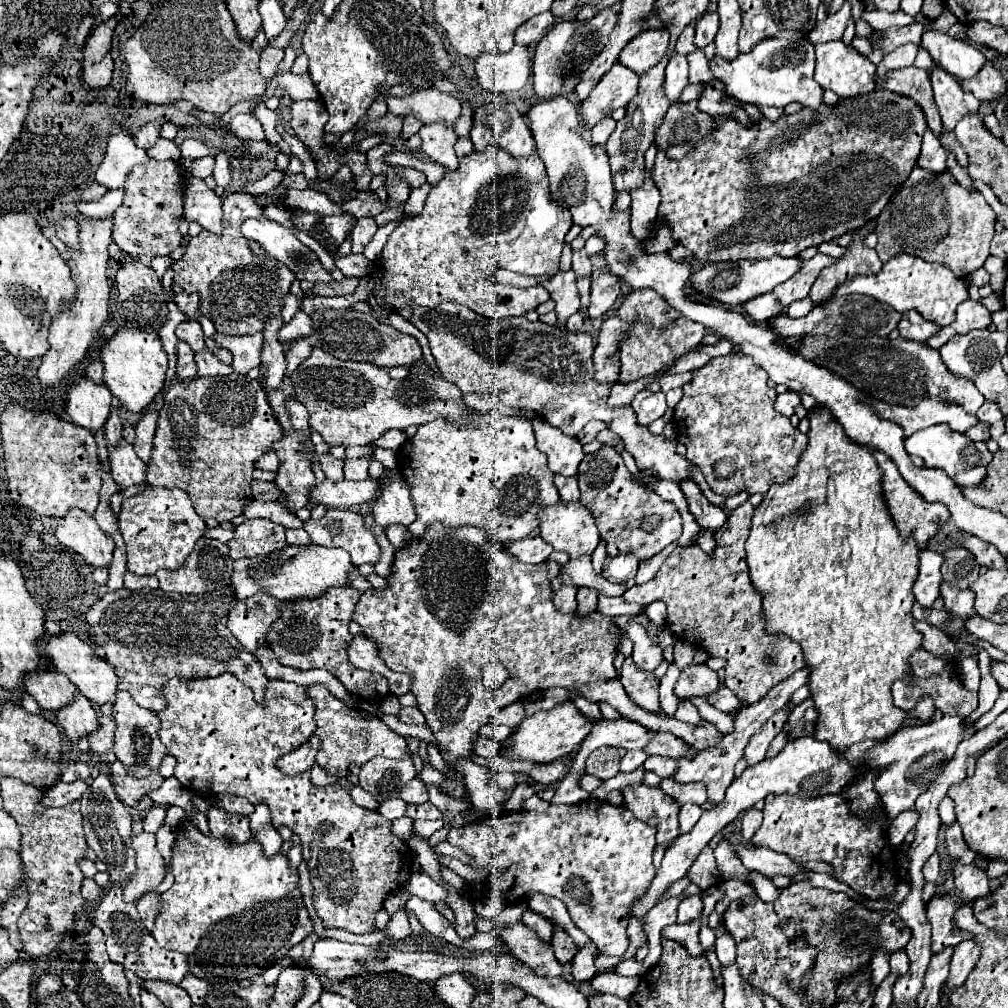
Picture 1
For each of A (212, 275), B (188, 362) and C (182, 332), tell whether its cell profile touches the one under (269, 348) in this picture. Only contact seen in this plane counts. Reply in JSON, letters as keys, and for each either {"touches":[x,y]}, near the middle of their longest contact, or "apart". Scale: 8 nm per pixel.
{"A":{"touches":[267,320]},"B":"apart","C":"apart"}

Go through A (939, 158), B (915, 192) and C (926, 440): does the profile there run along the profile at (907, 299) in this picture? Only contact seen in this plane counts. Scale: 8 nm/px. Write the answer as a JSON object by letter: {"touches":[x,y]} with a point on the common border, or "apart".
{"A":"apart","B":{"touches":[927,261]},"C":"apart"}

